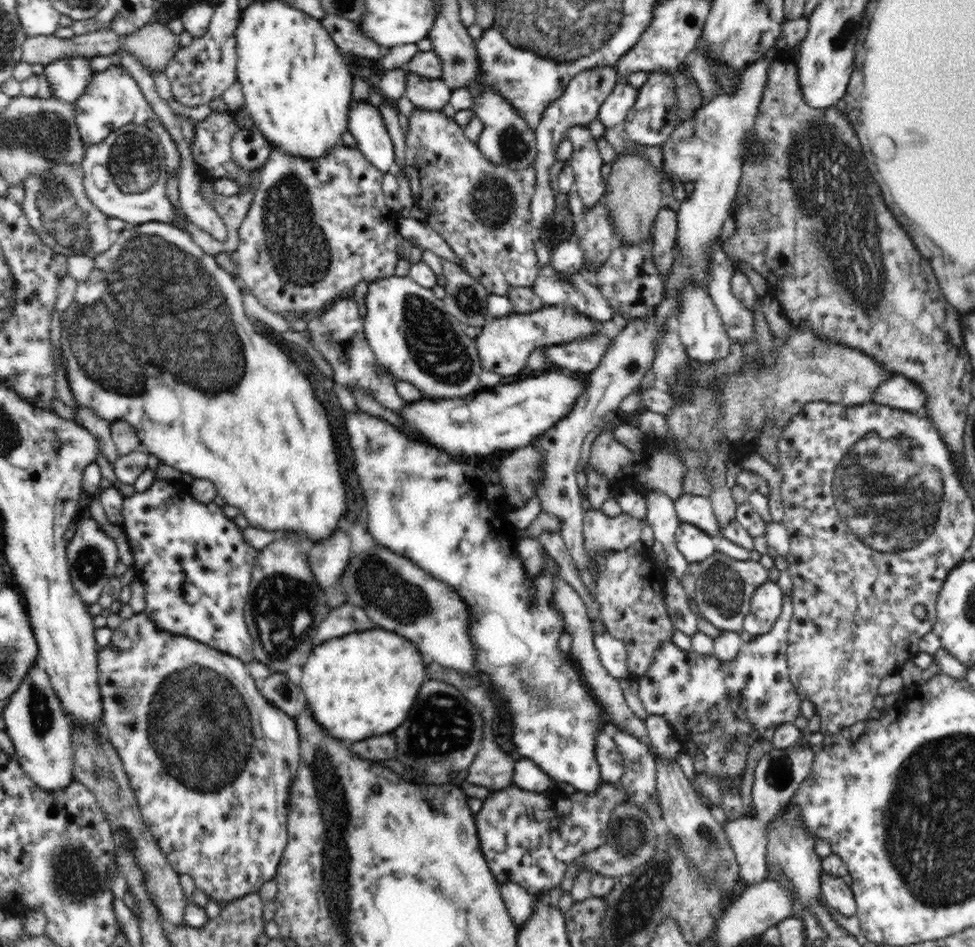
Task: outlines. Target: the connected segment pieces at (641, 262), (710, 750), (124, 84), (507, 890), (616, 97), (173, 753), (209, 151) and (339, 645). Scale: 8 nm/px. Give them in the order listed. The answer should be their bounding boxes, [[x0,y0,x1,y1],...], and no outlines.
[[593,237,664,322],[636,594,800,818],[74,65,180,174],[499,881,536,928],[598,82,638,128],[98,613,300,909],[189,110,252,194],[301,627,426,742]]

